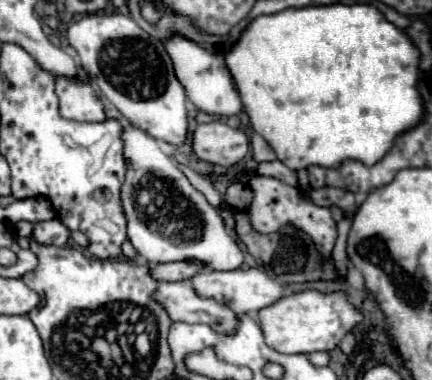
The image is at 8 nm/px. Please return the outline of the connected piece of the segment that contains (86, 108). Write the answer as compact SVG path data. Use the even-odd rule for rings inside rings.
M64 77L56 79L56 95L60 101L60 115L78 123L100 123L106 119L104 103L98 97L94 83L76 83Z

